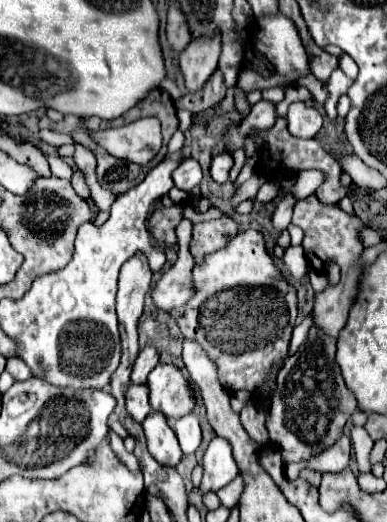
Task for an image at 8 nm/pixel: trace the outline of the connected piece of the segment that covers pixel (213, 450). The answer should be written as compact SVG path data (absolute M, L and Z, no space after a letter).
M214 437L204 453L204 477L200 493L222 489L238 475L238 465L232 457L232 445L224 437Z

